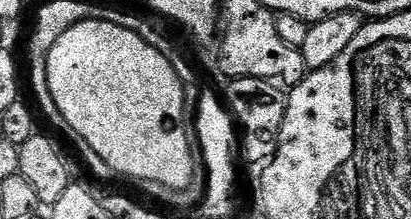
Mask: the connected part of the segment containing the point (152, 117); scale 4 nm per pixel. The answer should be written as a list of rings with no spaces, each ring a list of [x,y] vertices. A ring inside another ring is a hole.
[[[84,20],[68,28],[46,53],[46,79],[48,92],[67,127],[74,129],[79,134],[77,137],[87,142],[115,175],[127,174],[138,178],[139,183],[155,182],[173,190],[186,188],[195,178],[196,154],[190,151],[191,135],[190,138],[186,135],[183,79],[174,71],[172,63],[136,32],[104,20]]]

